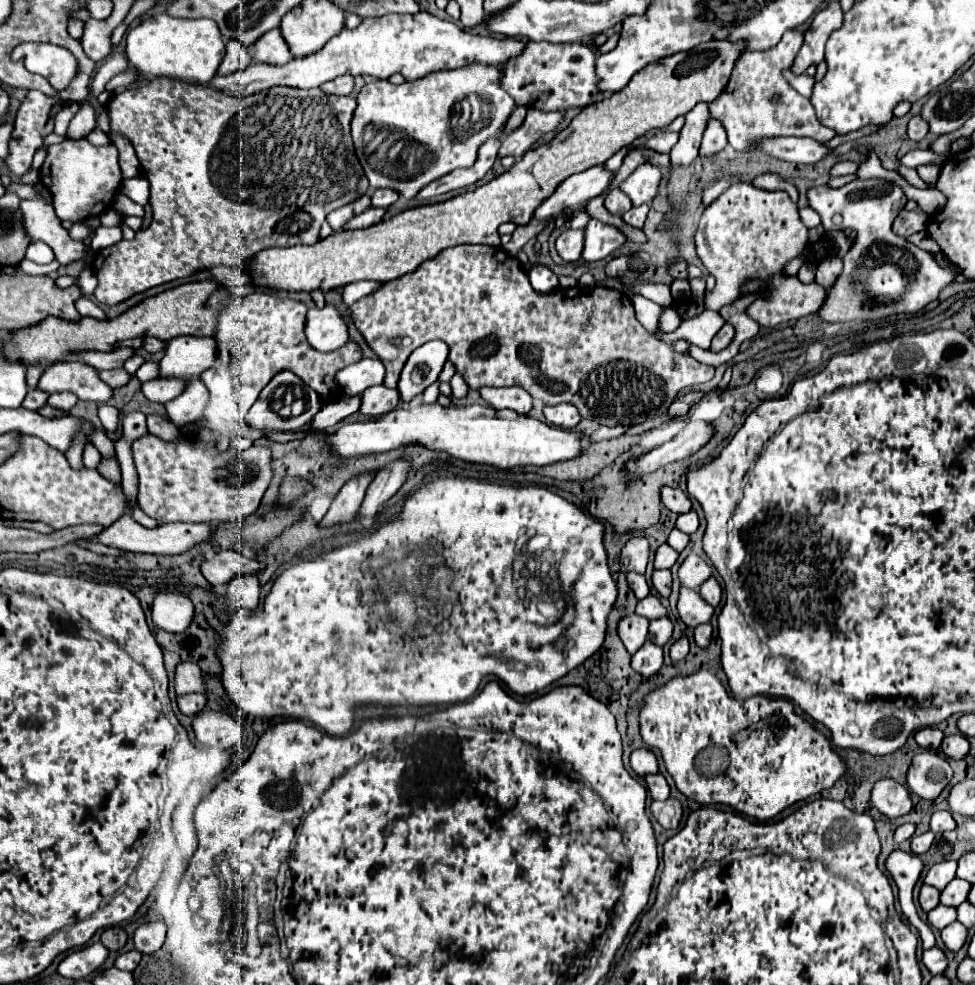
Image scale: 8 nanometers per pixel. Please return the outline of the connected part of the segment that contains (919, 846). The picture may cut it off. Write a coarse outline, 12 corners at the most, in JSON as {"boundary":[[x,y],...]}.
{"boundary":[[932,831],[912,837],[912,853],[922,855],[934,841]]}

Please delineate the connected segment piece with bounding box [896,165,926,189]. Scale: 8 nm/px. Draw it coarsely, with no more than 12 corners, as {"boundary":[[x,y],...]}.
{"boundary":[[904,165],[896,169],[910,185],[926,189],[926,183],[918,177],[916,169]]}

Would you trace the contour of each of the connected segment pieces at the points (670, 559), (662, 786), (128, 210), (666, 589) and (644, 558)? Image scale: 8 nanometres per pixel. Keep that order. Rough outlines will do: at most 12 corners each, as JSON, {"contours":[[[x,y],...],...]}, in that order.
{"contours":[[[660,545],[654,569],[670,569],[678,553],[670,545]],[[648,775],[646,785],[652,799],[670,797],[664,775]],[[122,191],[116,195],[116,211],[144,215],[144,209]],[[654,571],[652,585],[662,597],[670,595],[670,571]],[[646,537],[630,539],[620,569],[642,575],[648,563]]]}

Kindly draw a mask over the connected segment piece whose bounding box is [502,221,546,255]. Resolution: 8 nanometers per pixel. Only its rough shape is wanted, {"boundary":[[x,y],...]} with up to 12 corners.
{"boundary":[[546,221],[516,227],[504,251],[516,255],[528,239],[546,229]]}

